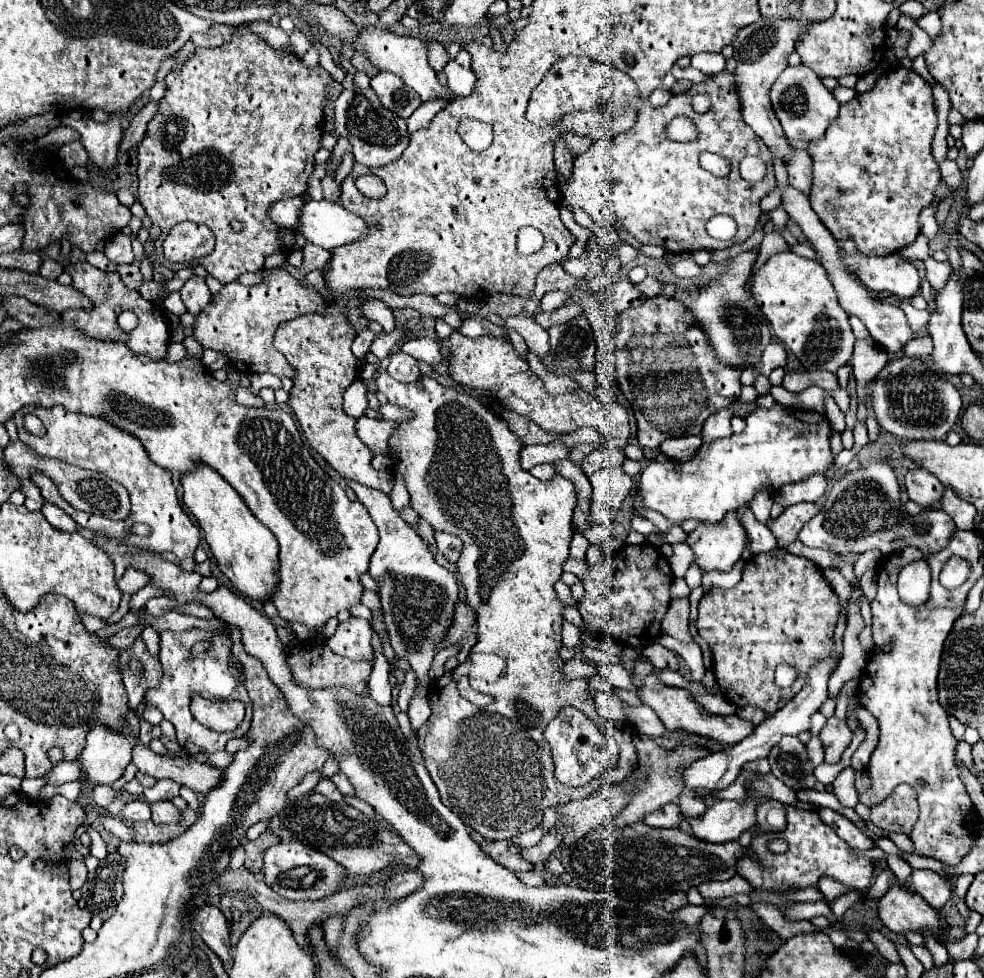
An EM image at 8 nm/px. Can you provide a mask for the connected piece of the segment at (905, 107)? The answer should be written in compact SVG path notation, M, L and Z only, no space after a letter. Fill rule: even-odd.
M898 66L896 70L890 70L890 72L884 72L878 82L874 84L874 88L866 94L858 94L854 96L854 100L842 104L840 108L840 114L836 120L830 122L828 130L826 130L826 136L820 138L820 140L812 140L808 144L808 154L812 156L814 160L814 176L812 176L812 188L810 188L810 204L814 208L814 212L818 214L818 218L822 220L824 226L828 226L828 230L834 234L836 240L840 242L846 242L846 240L854 240L856 242L856 248L860 250L860 254L868 254L868 256L886 256L886 254L894 254L898 252L900 248L912 244L916 240L916 236L920 234L920 226L918 226L918 214L922 208L930 206L932 200L936 198L936 188L940 184L940 172L936 168L936 160L932 156L932 138L934 138L934 132L936 132L936 110L934 110L934 104L932 104L932 86L922 78L918 76L914 70L906 70L902 66Z

